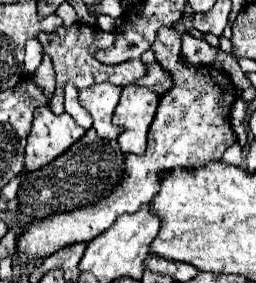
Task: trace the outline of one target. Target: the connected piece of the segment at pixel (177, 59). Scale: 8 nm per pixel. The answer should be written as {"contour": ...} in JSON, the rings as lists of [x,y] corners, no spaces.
{"contour":[[[162,28],[152,46],[156,62],[164,66],[172,78],[174,88],[160,98],[158,114],[148,132],[148,148],[144,154],[126,154],[124,172],[112,192],[94,204],[70,212],[58,212],[42,220],[34,220],[18,238],[18,262],[30,264],[44,260],[64,246],[76,242],[90,242],[110,228],[110,224],[124,212],[136,212],[144,202],[152,202],[160,190],[160,176],[176,168],[200,168],[218,162],[228,146],[236,142],[230,128],[230,110],[234,104],[234,86],[230,78],[212,66],[190,66],[180,56],[180,32]]]}

